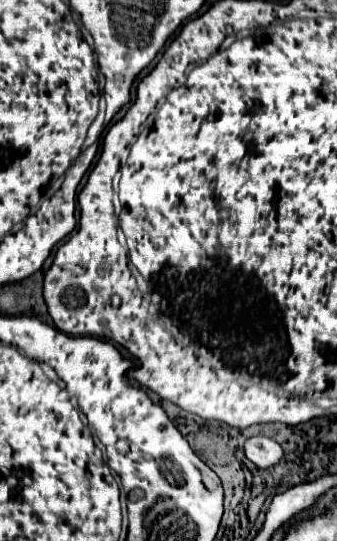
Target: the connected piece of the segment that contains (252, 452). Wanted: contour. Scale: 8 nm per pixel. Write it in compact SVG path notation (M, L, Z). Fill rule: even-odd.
M250 437L244 443L246 457L260 469L268 469L282 459L282 447L270 437Z

